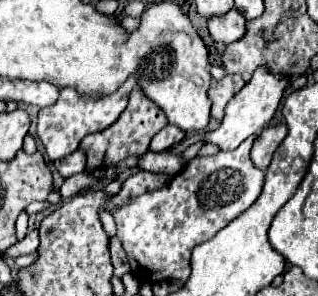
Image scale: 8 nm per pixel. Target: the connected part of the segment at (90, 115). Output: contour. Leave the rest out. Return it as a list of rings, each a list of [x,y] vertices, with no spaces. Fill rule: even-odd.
[[[127,79],[113,95],[99,97],[99,99],[89,99],[85,95],[79,95],[75,89],[63,89],[55,105],[43,107],[39,111],[37,135],[39,135],[41,143],[45,145],[49,159],[51,161],[63,159],[67,153],[77,151],[83,137],[87,137],[89,133],[103,131],[109,125],[113,125],[119,119],[119,115],[125,111],[127,101],[129,101],[129,93],[133,87],[135,87],[135,79]]]

